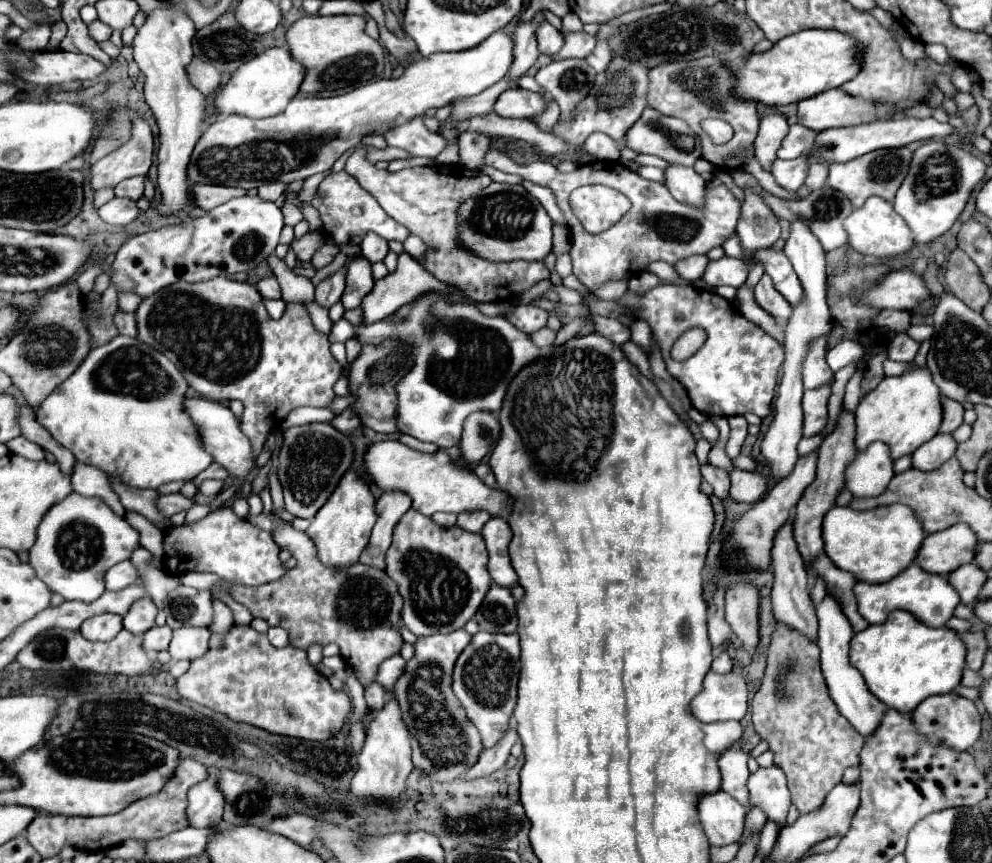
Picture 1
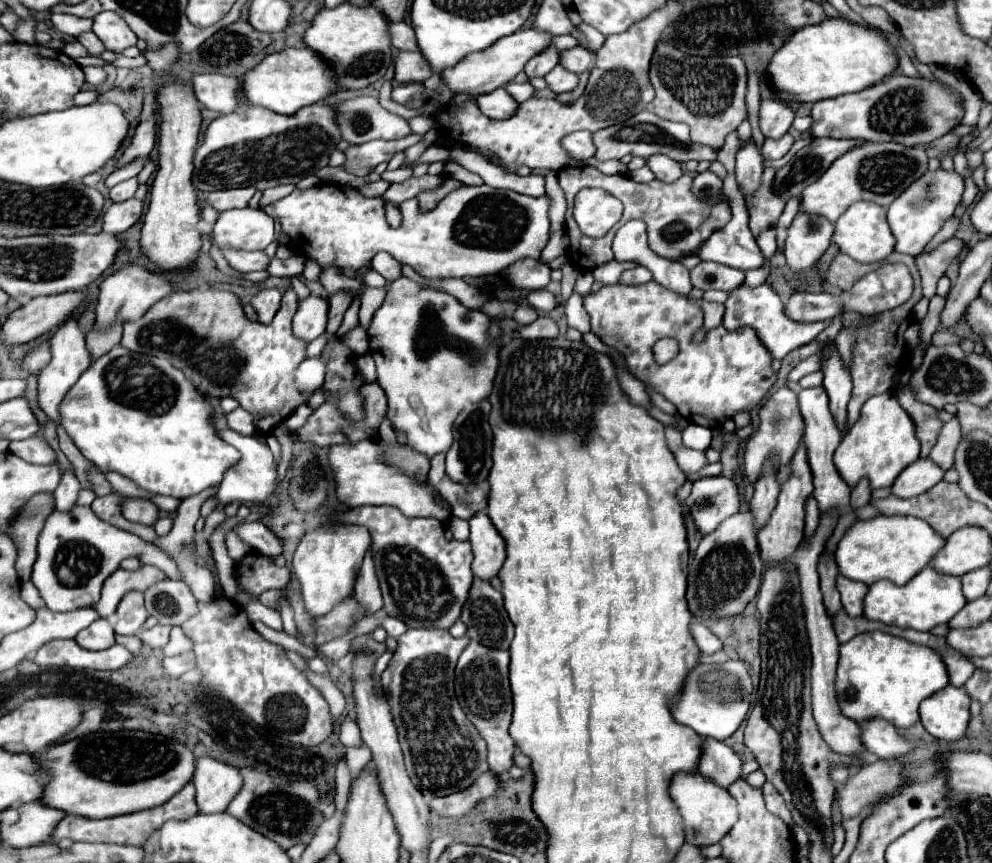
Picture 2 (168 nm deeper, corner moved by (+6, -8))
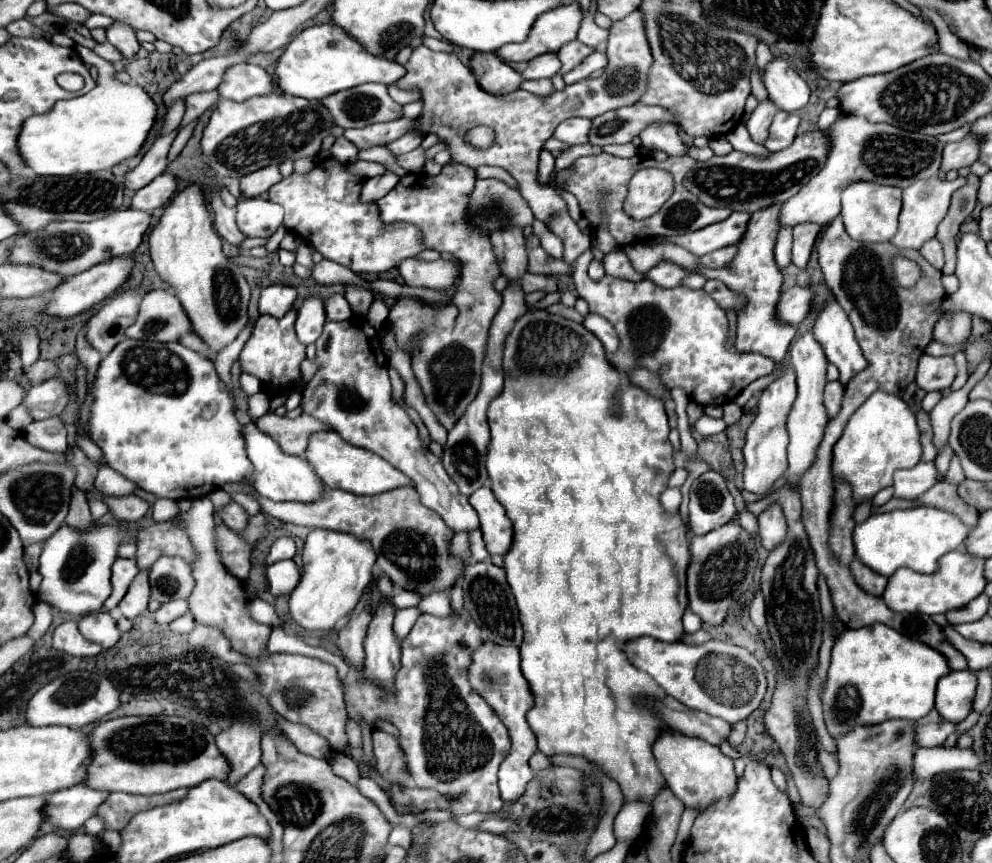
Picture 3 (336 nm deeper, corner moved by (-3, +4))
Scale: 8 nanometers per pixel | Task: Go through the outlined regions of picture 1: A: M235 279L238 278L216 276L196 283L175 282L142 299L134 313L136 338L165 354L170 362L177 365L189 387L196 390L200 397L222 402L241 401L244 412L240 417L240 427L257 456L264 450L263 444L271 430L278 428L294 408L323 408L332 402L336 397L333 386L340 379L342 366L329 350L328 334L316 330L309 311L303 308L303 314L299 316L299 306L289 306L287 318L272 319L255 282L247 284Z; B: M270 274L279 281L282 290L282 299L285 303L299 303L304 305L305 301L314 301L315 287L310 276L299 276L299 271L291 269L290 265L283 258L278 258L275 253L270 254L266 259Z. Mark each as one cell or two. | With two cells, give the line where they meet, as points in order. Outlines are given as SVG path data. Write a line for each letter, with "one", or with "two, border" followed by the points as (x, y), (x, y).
A: one
B: one

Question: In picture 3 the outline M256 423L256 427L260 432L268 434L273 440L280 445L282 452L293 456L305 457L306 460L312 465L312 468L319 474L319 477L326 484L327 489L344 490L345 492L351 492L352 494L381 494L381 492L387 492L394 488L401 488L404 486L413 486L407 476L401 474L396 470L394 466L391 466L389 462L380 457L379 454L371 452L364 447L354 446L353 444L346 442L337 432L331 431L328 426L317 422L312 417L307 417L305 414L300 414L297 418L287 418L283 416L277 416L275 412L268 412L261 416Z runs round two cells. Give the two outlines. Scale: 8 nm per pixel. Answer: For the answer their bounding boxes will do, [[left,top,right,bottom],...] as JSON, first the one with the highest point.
[[257,411,329,457],[305,429,413,496]]

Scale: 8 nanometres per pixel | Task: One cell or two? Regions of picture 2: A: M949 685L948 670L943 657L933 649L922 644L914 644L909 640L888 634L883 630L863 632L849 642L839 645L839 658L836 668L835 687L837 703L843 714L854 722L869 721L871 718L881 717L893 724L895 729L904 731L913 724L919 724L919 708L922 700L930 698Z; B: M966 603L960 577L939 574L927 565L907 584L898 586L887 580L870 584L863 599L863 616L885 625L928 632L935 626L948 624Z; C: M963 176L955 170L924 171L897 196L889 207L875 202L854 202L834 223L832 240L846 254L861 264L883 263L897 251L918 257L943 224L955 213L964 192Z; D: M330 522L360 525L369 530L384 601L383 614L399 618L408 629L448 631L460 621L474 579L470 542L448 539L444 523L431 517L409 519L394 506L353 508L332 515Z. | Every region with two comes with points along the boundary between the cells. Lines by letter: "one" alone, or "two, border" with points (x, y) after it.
A: one
B: one
C: two, border (887, 208), (885, 216), (895, 240), (894, 248), (896, 250)
D: one

